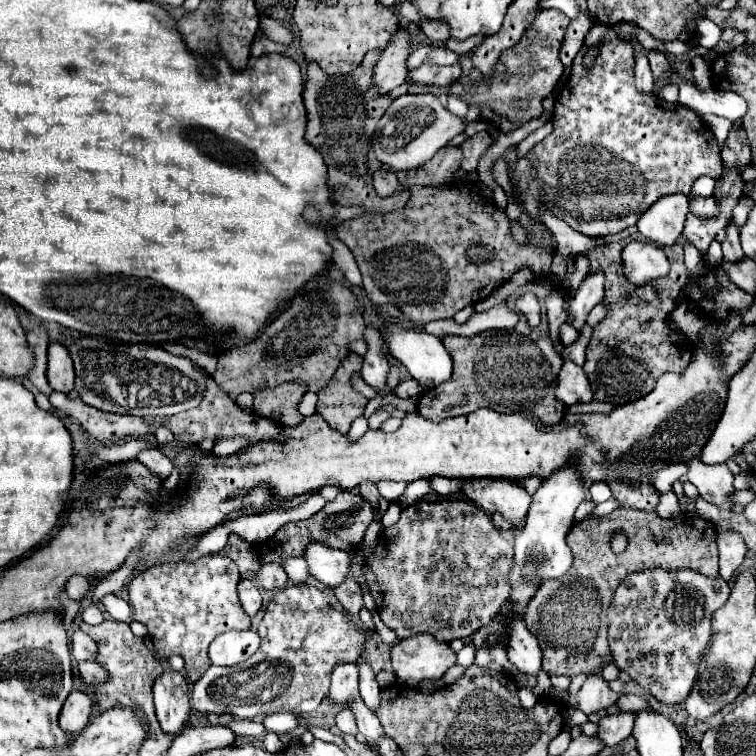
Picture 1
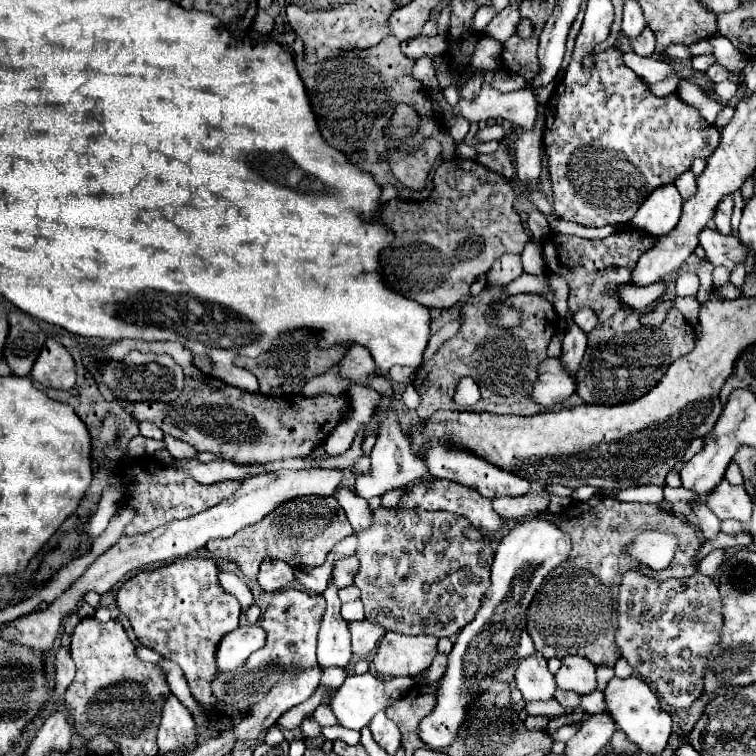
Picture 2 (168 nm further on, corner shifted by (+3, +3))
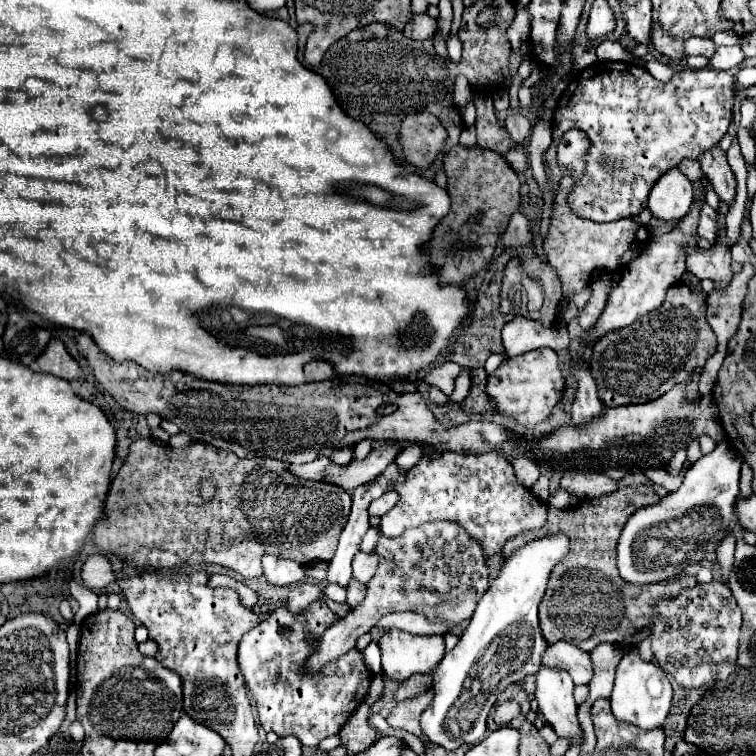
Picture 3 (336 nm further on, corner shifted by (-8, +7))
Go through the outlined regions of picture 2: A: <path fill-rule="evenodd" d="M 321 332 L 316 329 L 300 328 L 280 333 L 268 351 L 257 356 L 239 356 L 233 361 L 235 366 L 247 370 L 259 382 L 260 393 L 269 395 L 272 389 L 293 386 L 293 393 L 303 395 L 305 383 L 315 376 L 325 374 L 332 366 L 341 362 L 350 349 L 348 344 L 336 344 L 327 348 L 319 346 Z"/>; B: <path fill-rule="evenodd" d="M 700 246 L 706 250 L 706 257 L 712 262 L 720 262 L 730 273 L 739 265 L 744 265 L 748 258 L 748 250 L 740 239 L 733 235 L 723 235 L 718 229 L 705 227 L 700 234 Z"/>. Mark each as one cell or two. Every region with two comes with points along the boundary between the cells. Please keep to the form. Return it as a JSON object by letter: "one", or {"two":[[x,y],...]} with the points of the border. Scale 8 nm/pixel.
{"A":"one","B":"one"}

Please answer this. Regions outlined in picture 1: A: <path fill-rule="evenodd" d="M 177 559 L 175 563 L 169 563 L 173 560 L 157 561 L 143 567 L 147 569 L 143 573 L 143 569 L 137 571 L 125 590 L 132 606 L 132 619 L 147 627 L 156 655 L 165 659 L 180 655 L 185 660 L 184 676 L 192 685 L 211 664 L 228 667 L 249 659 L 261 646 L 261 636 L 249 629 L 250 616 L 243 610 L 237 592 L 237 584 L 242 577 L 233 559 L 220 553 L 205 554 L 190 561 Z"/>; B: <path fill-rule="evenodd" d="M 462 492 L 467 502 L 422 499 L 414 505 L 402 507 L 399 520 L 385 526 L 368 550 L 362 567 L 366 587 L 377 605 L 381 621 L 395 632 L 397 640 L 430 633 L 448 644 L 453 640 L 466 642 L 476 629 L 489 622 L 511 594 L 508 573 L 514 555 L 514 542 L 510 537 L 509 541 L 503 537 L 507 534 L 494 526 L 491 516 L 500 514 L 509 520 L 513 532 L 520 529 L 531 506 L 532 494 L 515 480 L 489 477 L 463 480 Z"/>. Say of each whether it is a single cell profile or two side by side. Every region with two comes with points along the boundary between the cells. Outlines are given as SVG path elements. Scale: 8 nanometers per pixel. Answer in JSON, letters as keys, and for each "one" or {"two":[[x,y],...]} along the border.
{"A":{"two":[[248,629],[232,629],[219,634],[207,647],[207,654],[212,663]]},"B":{"two":[[467,501],[470,501],[491,515]]}}

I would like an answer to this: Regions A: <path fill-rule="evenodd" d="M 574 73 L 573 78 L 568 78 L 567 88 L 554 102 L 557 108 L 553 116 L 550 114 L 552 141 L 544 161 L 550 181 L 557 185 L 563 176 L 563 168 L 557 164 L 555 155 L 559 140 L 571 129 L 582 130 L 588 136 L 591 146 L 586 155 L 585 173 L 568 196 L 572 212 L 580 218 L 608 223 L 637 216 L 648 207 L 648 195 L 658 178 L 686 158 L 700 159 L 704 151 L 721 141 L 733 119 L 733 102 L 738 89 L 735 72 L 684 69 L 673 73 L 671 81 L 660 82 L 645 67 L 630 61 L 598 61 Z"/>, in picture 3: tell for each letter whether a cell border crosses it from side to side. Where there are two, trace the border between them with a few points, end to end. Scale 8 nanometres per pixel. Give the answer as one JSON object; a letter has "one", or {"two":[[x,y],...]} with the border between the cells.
{"A":"one"}

